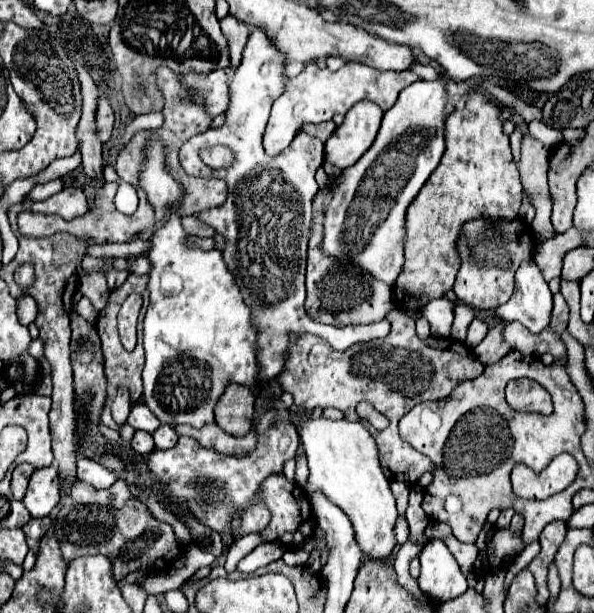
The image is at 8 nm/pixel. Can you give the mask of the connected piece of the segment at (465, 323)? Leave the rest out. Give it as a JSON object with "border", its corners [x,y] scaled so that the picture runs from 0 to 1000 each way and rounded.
{"border":[[[769,494],[766,501],[766,524],[763,524],[763,537],[759,537],[759,550],[769,556],[783,556],[786,546],[786,533],[793,530],[793,524],[800,520],[800,507],[796,501],[783,498],[783,494]]]}

